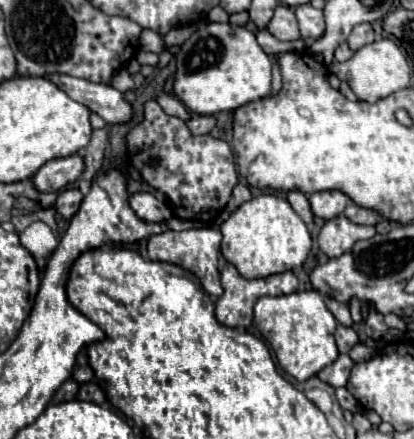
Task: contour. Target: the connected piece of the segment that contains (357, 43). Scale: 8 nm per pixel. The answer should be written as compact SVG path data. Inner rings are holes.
M358 24L358 26L352 30L352 34L348 36L348 46L350 46L352 52L360 50L362 46L366 46L366 44L370 44L370 42L374 42L374 30L372 30L370 24Z

